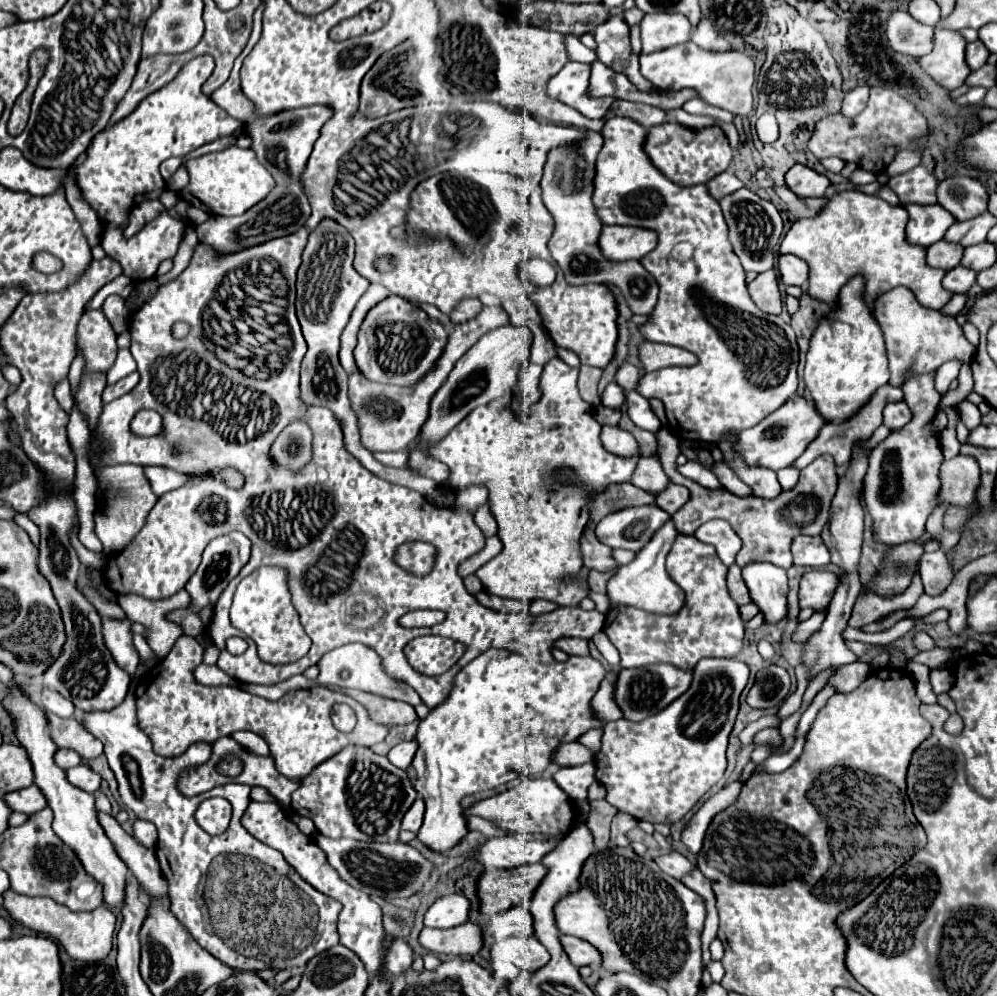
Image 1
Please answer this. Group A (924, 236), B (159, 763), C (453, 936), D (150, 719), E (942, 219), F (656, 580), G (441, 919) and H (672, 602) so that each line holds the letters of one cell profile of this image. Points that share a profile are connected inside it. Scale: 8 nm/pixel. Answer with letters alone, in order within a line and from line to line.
A E
B
C
D
F H
G

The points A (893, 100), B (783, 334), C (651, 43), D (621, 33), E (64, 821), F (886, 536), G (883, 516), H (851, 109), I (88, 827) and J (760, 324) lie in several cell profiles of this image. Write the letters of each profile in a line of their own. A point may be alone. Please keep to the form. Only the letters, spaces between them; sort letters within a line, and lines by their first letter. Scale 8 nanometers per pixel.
A
B J
C
D
E I
F G
H

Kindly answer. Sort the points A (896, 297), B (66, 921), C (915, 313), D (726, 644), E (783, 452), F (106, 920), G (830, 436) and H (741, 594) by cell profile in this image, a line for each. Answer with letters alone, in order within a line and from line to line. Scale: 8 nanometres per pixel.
A C
B F
D
E
G
H

